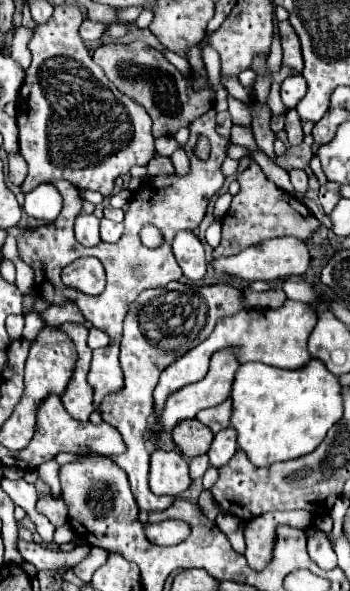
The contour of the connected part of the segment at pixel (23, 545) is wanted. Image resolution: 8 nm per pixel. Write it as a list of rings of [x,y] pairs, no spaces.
[[[18,541],[18,549],[24,561],[32,563],[38,571],[58,569],[58,567],[76,567],[86,557],[86,553],[90,553],[88,545],[78,545],[74,551],[62,553],[62,551],[56,551],[38,543],[26,543],[26,541]]]

